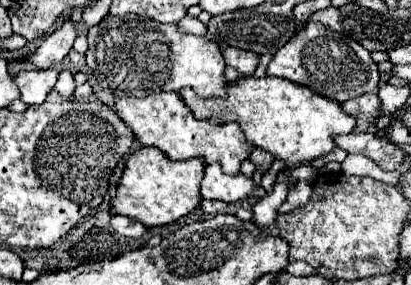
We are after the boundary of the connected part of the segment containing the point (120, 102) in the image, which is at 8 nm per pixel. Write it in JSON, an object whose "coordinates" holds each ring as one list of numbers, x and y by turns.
{"coordinates":[[160,92,146,98,116,98,116,112,132,128,142,146,160,148,170,160,202,158,204,164,218,162,224,174,234,176,240,174,240,164,250,160,254,150,254,144,242,136,238,124,214,126,208,120,196,120,176,92]]}

